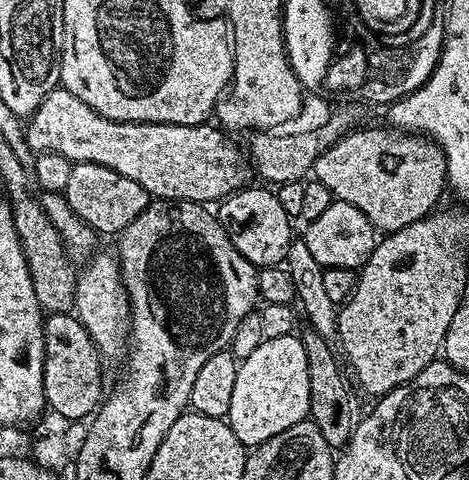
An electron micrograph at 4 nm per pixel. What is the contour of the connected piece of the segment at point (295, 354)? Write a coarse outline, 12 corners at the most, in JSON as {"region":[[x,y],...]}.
{"region":[[298,335],[263,340],[237,370],[229,421],[245,446],[308,419]]}

